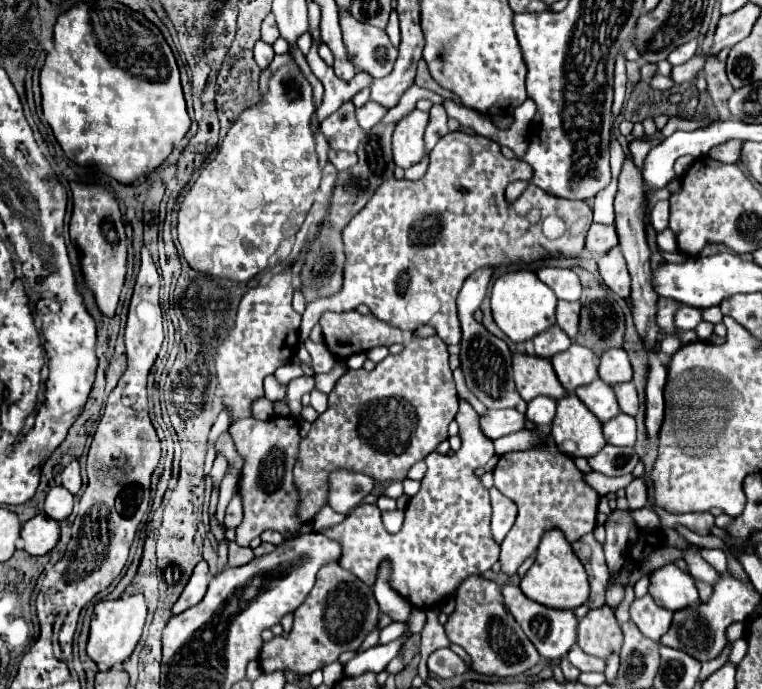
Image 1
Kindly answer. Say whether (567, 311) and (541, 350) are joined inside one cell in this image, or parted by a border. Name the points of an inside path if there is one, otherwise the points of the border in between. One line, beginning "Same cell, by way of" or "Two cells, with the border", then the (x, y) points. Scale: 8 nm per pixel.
Two cells, with the border (556, 325), (560, 326), (560, 328), (562, 328), (562, 330), (564, 330), (564, 332), (566, 332), (566, 334), (573, 341)

